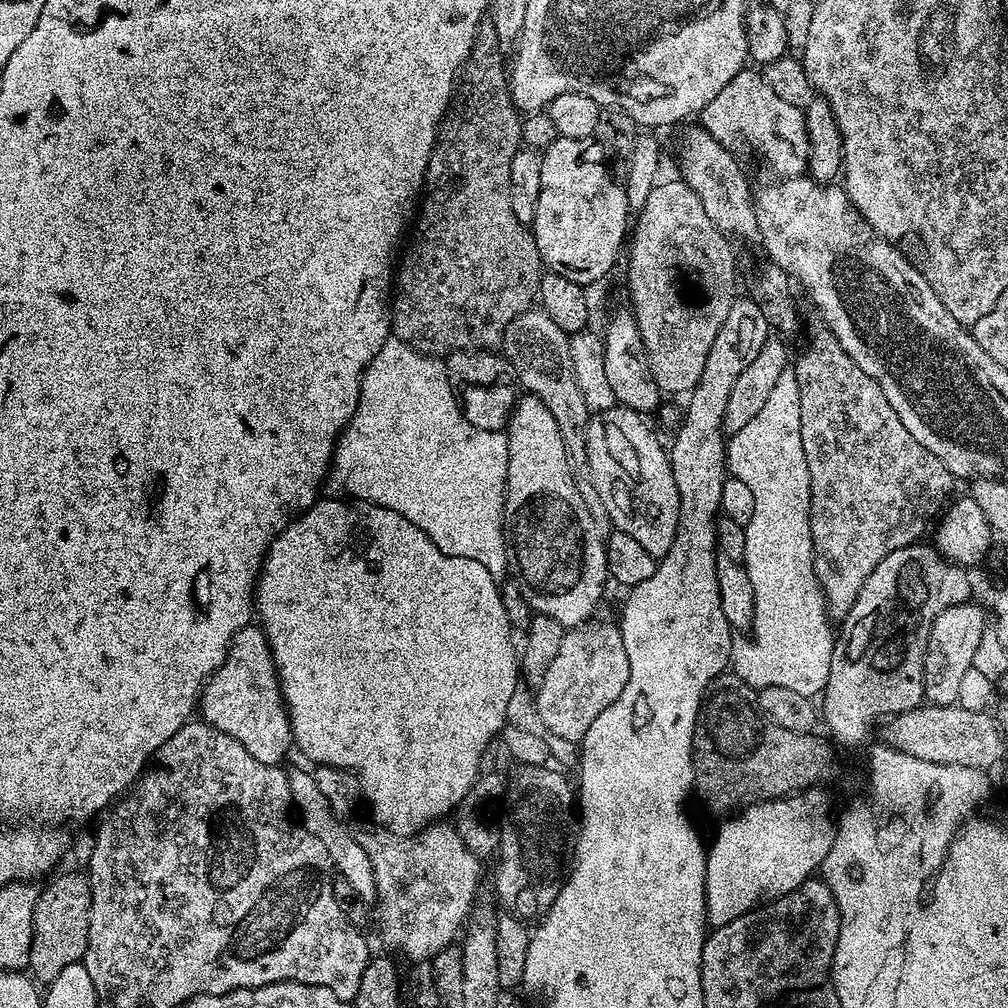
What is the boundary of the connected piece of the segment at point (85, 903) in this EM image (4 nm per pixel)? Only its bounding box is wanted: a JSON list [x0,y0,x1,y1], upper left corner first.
[28,871,92,986]

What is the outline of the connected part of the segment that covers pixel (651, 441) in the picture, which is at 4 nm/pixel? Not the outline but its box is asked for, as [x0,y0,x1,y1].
[586,406,680,557]

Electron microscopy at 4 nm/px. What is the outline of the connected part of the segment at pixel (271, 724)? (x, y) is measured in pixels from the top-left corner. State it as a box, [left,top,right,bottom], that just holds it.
[198,622,293,766]

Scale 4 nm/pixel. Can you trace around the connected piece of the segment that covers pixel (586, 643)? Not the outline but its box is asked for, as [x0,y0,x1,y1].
[534,621,630,741]

